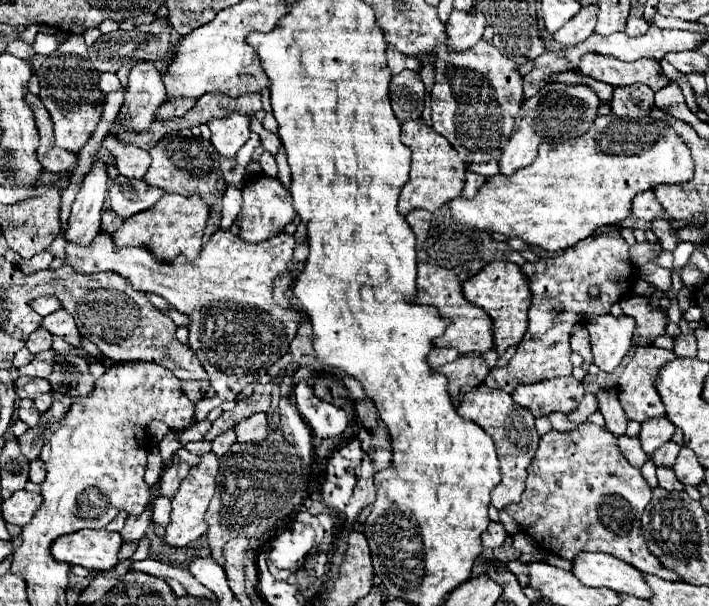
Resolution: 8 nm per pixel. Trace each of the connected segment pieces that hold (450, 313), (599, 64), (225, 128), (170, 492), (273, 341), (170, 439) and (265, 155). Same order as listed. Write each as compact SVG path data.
M418 264L418 296L416 302L420 304L434 304L442 318L448 318L448 330L441 337L434 340L435 347L456 348L460 354L470 354L470 352L480 352L486 354L488 350L494 348L494 326L492 318L472 302L468 302L462 294L462 284L458 276L442 266L436 264Z
M586 54L586 58L582 58L580 62L580 72L610 86L628 86L640 82L650 86L652 90L660 90L668 84L658 76L658 62L646 58L622 62L618 58L602 54Z
M230 114L226 118L212 118L208 122L212 132L212 146L226 158L234 156L250 138L250 118L244 114Z
M174 456L174 464L166 470L166 474L164 474L162 480L160 480L158 494L160 494L160 496L166 496L168 500L172 500L174 494L176 494L176 490L178 490L178 486L180 486L180 482L186 478L188 468L190 468L190 466L188 466L186 462L182 462L180 458Z
M218 228L194 262L188 264L184 258L162 262L144 246L124 246L118 250L112 232L100 230L90 246L68 242L66 260L82 274L102 270L122 274L134 290L162 296L172 308L186 314L190 318L190 348L198 354L208 372L216 396L220 400L234 400L246 384L258 382L258 378L288 352L288 344L296 336L304 314L298 300L290 290L288 308L282 308L272 300L272 280L284 270L292 270L292 276L296 278L304 268L304 264L292 262L292 250L294 238L286 232L276 234L266 242L246 244L230 230Z
M170 430L170 432L162 438L162 442L158 444L158 450L160 450L160 456L164 458L164 462L166 462L168 458L172 458L178 448L182 448L182 442L178 442L178 434L180 434L178 430Z
M262 152L260 156L260 166L262 166L262 172L266 176L276 176L276 162L274 162L274 156L270 152Z

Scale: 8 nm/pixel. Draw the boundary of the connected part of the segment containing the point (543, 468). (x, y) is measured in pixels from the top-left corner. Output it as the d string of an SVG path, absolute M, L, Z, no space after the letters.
M584 422L572 432L550 430L540 438L540 446L528 468L522 500L504 510L542 550L554 552L560 558L572 560L582 550L606 552L634 564L640 572L664 580L680 580L646 548L640 518L650 498L650 486L646 486L640 470L630 466L622 456L616 436L596 424Z

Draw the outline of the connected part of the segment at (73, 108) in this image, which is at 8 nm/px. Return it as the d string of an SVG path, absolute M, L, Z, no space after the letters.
M72 36L66 44L60 46L60 50L56 54L50 54L46 58L46 62L42 62L36 70L36 76L40 80L38 96L52 116L56 144L60 148L72 150L72 152L80 152L84 142L96 130L98 120L102 116L102 108L104 108L102 96L106 96L98 88L100 74L96 68L92 68L90 60L84 56L84 52L86 52L84 40Z

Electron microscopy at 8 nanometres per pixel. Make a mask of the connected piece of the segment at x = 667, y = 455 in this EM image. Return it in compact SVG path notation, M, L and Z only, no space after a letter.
M670 440L670 442L666 442L666 444L662 444L650 458L654 460L654 464L656 466L674 466L674 462L676 462L676 456L678 456L678 452L680 452L680 444L676 444L674 440Z

